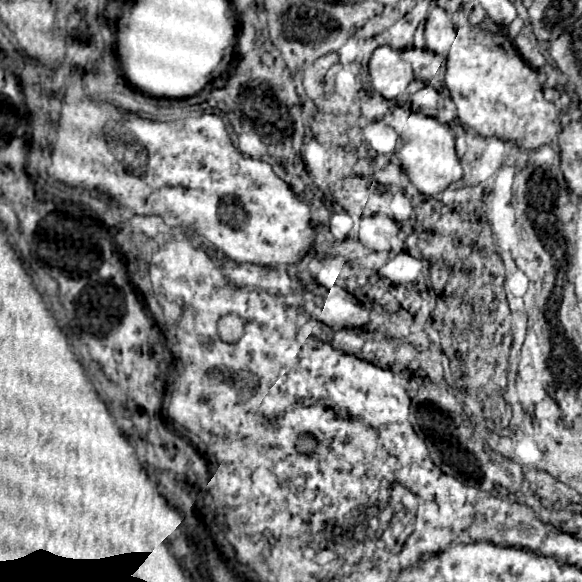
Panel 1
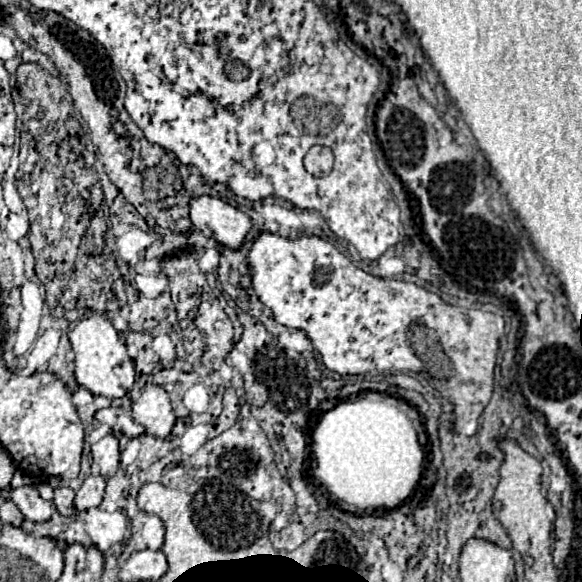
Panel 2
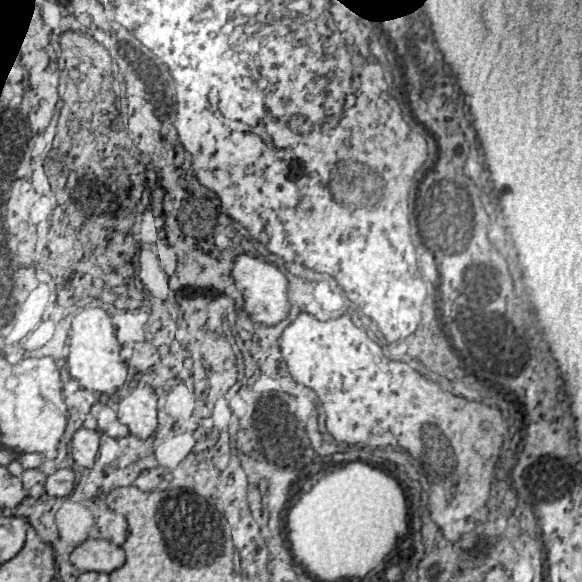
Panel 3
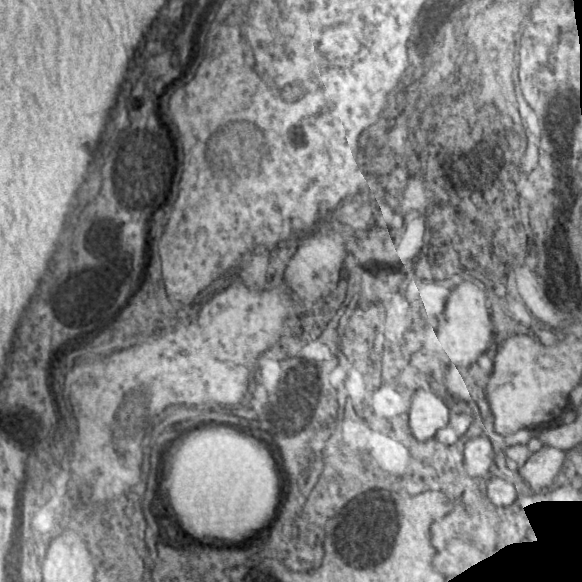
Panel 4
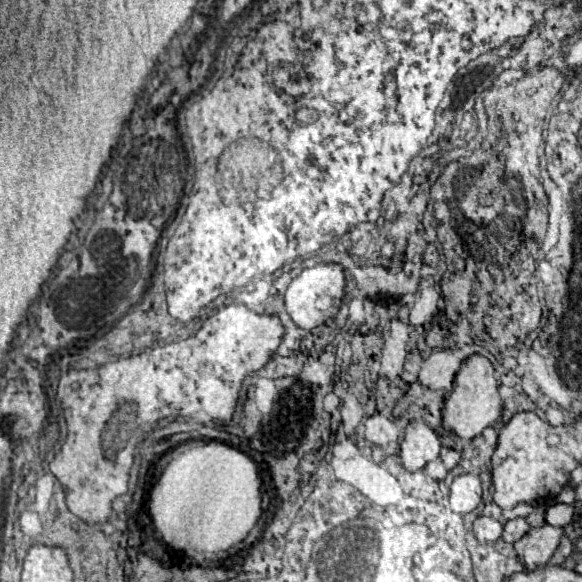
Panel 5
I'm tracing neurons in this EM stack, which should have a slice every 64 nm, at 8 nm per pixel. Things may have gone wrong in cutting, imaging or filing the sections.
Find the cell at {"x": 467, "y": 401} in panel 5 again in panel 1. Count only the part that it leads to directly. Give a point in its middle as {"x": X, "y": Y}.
{"x": 426, "y": 150}

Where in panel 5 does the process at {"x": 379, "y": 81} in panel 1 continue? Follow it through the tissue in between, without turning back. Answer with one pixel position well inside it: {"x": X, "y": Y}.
{"x": 421, "y": 445}

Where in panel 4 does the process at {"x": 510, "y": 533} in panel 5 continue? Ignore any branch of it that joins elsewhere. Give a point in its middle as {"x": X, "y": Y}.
{"x": 516, "y": 455}

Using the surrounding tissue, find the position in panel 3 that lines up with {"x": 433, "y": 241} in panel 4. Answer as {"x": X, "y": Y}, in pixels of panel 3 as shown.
{"x": 130, "y": 272}

